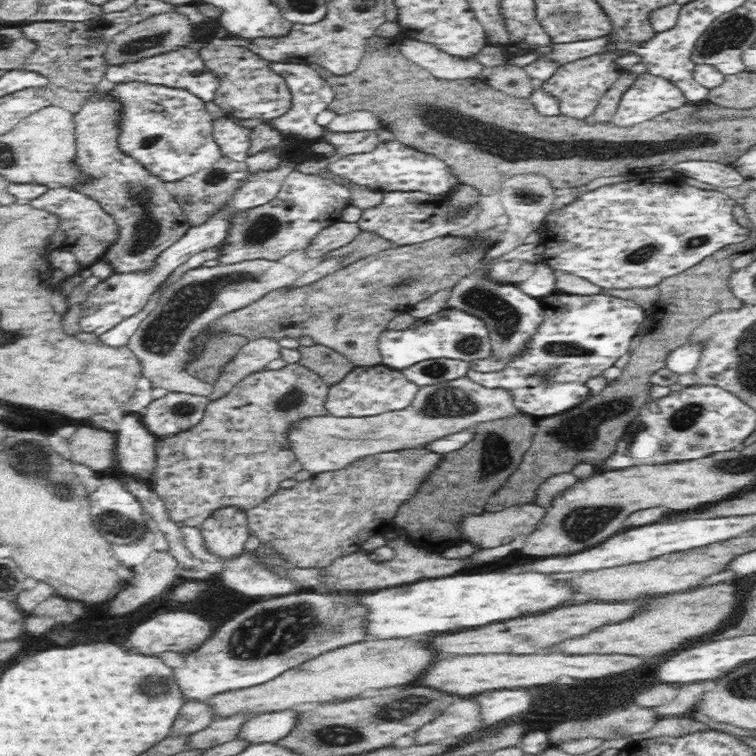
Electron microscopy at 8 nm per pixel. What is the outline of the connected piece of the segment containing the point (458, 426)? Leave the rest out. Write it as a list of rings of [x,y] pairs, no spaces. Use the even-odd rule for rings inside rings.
[[[467,377],[455,379],[450,384],[440,382],[432,386],[421,386],[415,396],[406,408],[383,412],[376,416],[337,417],[326,414],[298,418],[288,422],[286,430],[282,432],[283,440],[288,442],[289,450],[294,453],[302,469],[317,475],[342,470],[364,456],[394,450],[418,449],[432,440],[469,430],[474,424],[518,412],[511,388],[486,388],[478,386]],[[462,398],[468,398],[474,410],[466,410],[466,402],[462,402]]]

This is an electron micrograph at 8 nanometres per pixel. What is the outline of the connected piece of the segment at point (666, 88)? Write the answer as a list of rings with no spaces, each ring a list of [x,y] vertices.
[[[646,72],[632,73],[631,76],[630,86],[622,92],[616,114],[613,116],[613,122],[618,126],[632,126],[644,122],[658,114],[681,107],[687,100],[678,87],[662,77]]]

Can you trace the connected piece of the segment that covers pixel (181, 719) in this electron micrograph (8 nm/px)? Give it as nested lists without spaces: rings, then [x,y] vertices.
[[[185,701],[176,714],[176,720],[170,728],[174,736],[187,737],[207,728],[215,718],[210,713],[210,707],[206,702]]]

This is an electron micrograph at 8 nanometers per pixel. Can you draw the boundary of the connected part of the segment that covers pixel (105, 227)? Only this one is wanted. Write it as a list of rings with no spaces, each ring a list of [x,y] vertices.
[[[57,186],[47,189],[30,202],[34,208],[54,214],[58,220],[58,229],[67,234],[67,239],[60,249],[74,253],[82,267],[92,265],[98,258],[106,255],[107,250],[118,238],[118,228],[110,215],[104,213],[97,201],[74,191],[70,187]]]

